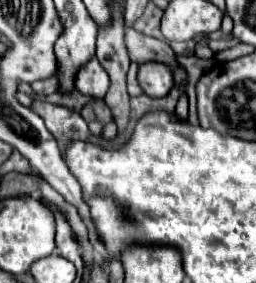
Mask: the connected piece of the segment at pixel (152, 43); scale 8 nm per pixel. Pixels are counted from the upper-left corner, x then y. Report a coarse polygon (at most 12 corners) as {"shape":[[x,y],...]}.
{"shape":[[126,27],[126,49],[132,61],[166,63],[176,83],[186,71],[176,65],[166,41]]}

